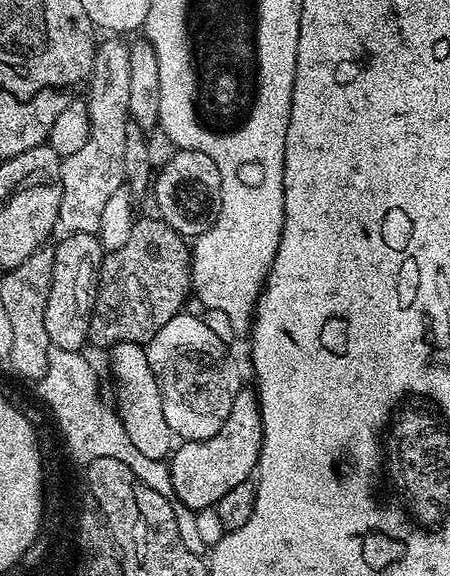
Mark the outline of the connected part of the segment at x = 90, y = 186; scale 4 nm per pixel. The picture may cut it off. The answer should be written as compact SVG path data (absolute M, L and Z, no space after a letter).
M109 37L97 48L97 57L93 60L93 73L87 80L87 106L89 108L89 136L87 145L76 153L64 156L61 161L61 184L63 197L59 201L58 224L66 232L91 233L96 235L103 208L107 205L111 193L122 187L125 181L123 173L123 141L127 137L127 125L130 123L127 109L127 93L131 82L131 61L129 48L120 38Z

